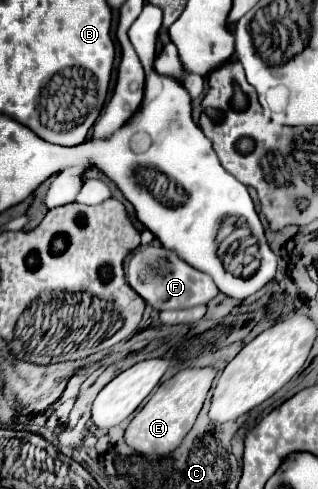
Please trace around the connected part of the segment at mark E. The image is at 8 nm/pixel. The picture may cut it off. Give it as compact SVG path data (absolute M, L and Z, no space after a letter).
M186 368L170 380L162 382L146 406L132 418L126 428L124 440L140 454L168 454L180 446L180 440L196 422L196 416L206 400L206 394L216 376L214 368Z

